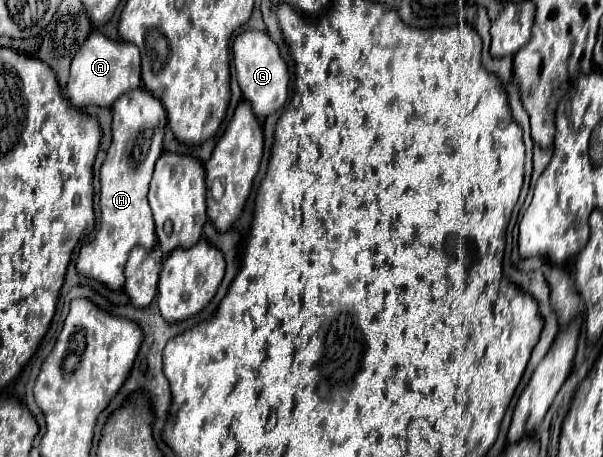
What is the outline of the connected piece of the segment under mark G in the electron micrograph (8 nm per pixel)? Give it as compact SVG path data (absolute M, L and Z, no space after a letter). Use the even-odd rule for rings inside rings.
M244 31L232 43L234 65L238 75L238 85L244 99L254 107L258 119L266 119L276 113L288 99L288 65L280 55L278 45L264 31Z

